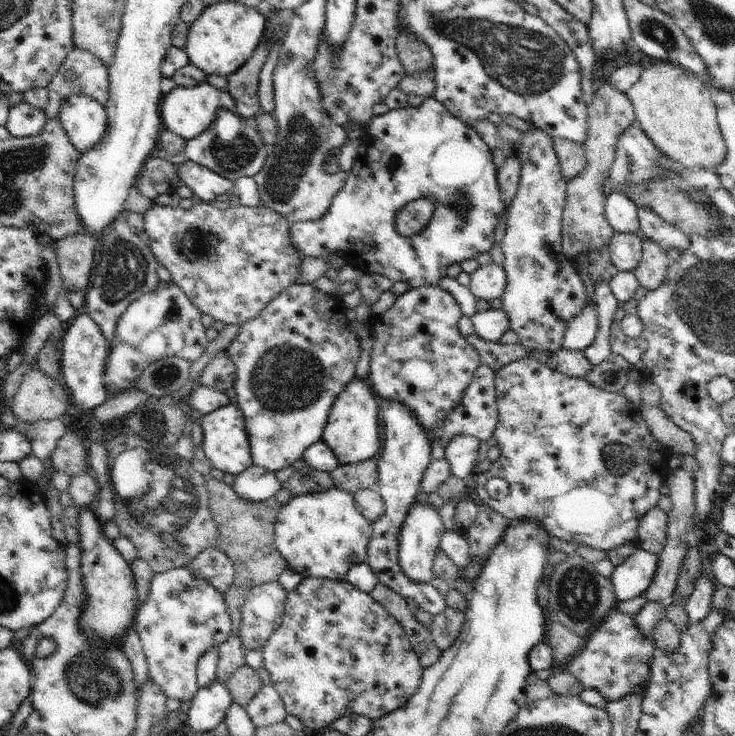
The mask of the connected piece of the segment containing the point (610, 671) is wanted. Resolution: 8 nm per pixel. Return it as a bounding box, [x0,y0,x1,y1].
[565,608,657,703]

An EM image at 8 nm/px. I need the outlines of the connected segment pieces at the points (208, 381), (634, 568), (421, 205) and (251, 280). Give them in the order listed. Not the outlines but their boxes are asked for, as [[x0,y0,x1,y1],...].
[[200,353,237,392],[610,548,659,602],[396,198,436,238],[143,202,303,326]]

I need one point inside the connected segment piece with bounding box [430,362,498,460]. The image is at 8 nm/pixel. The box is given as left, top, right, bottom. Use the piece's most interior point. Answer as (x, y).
(476, 415)

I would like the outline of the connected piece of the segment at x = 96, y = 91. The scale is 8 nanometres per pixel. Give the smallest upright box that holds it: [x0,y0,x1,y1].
[44,48,108,120]

